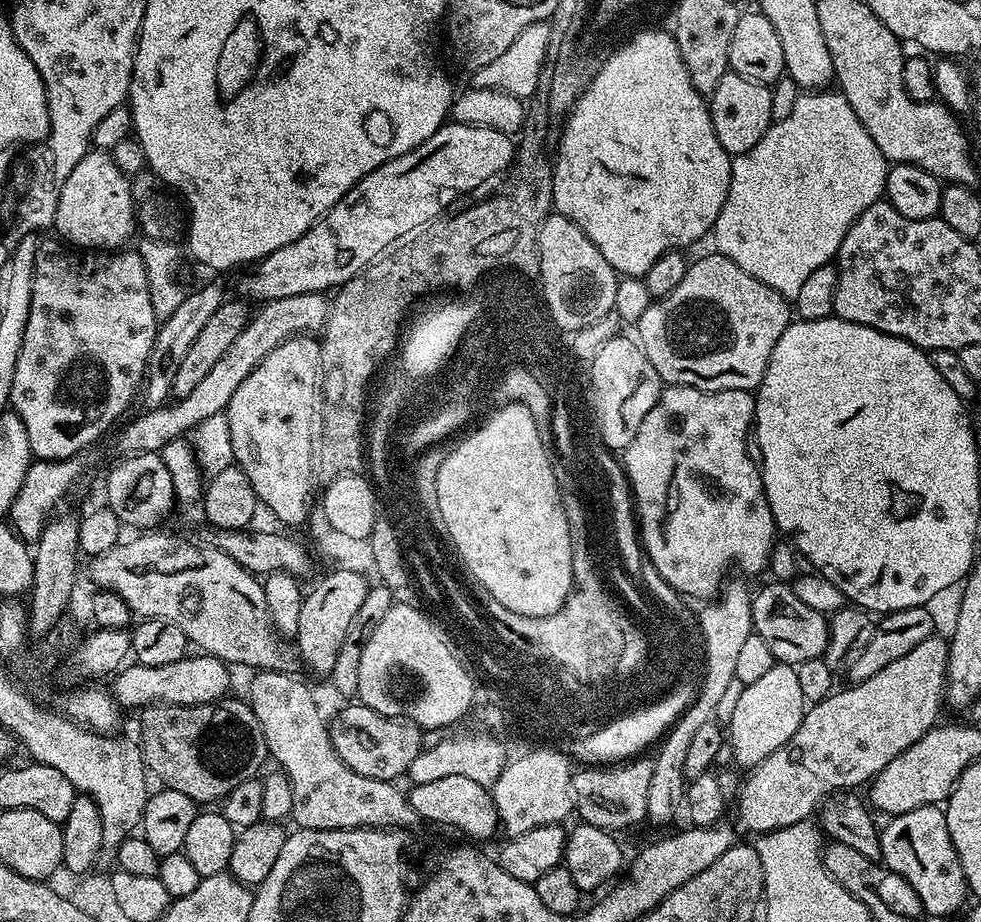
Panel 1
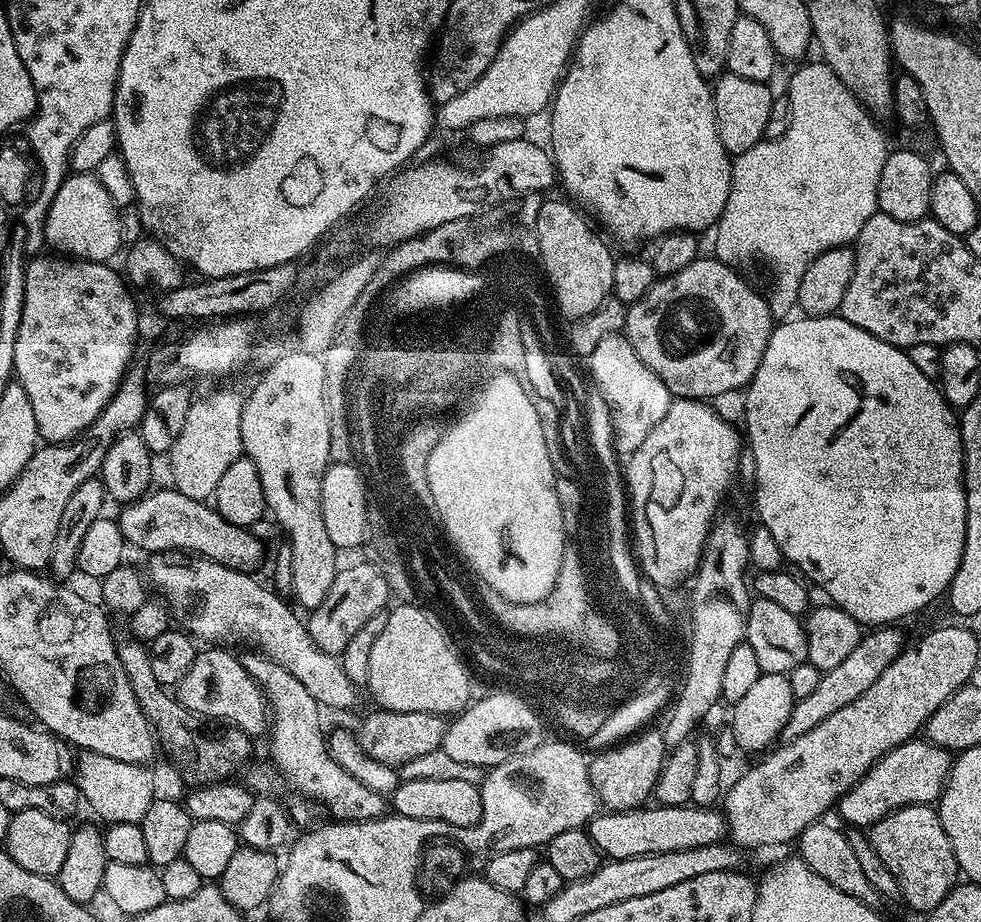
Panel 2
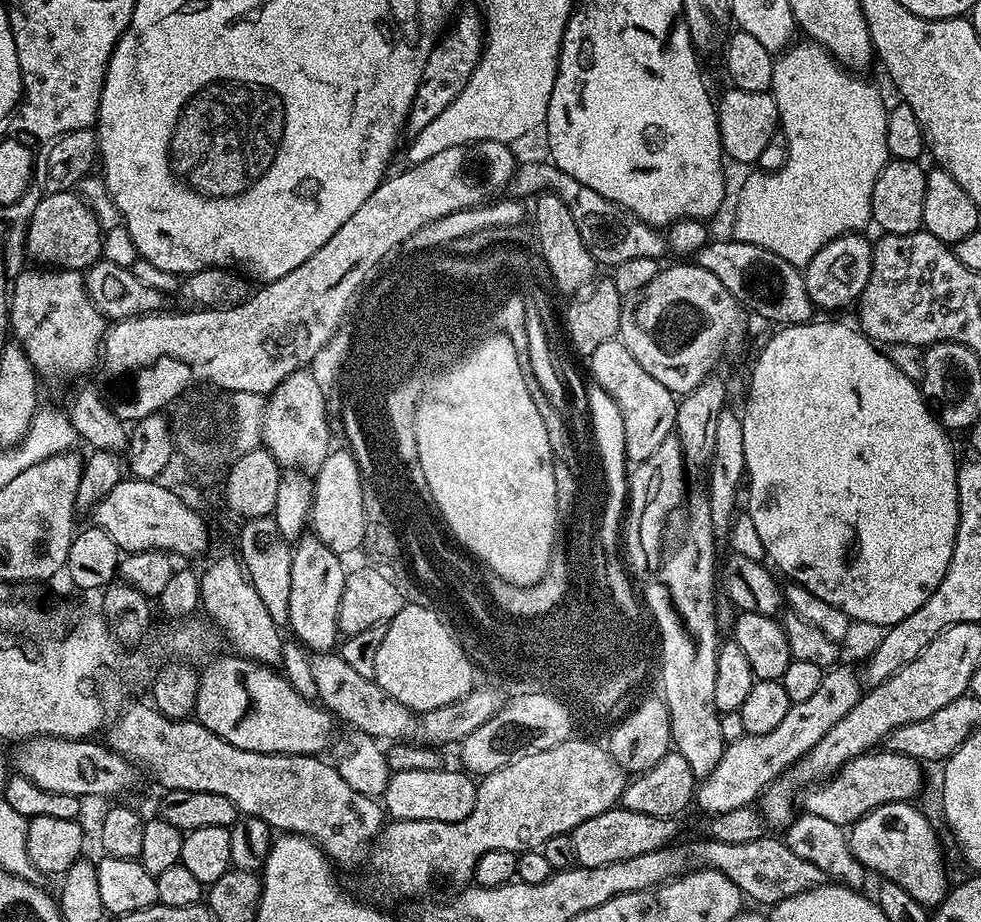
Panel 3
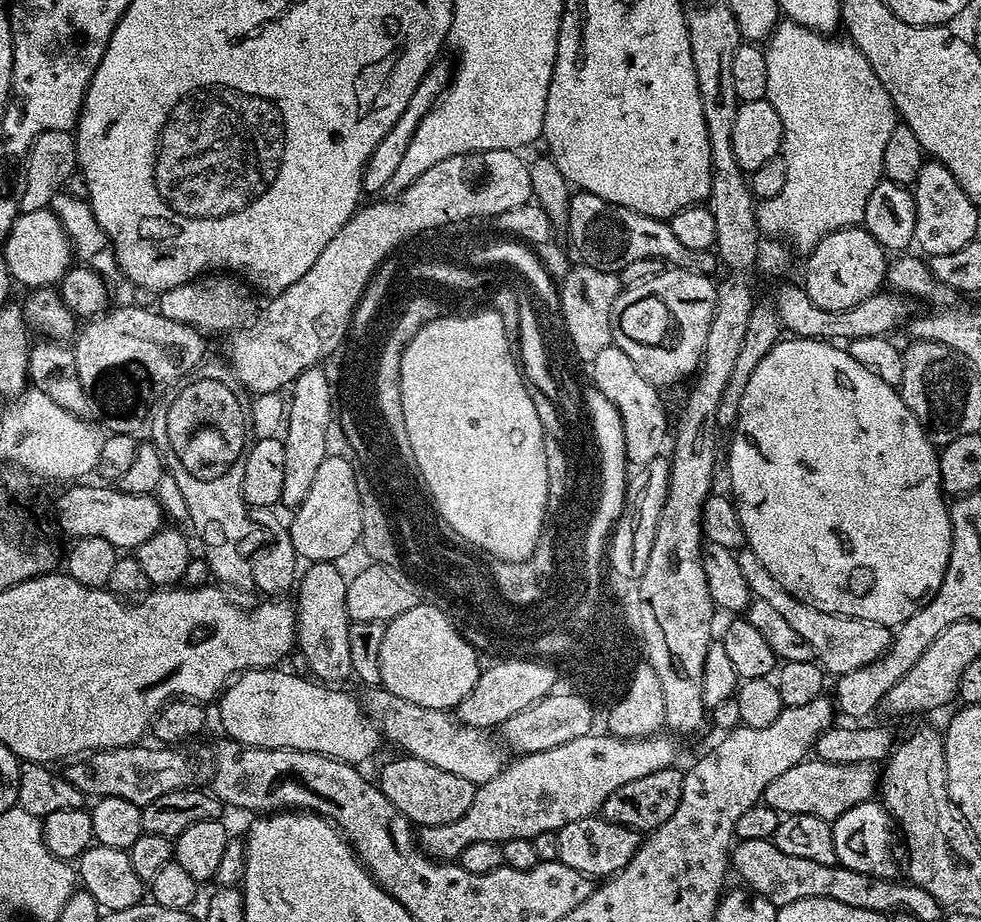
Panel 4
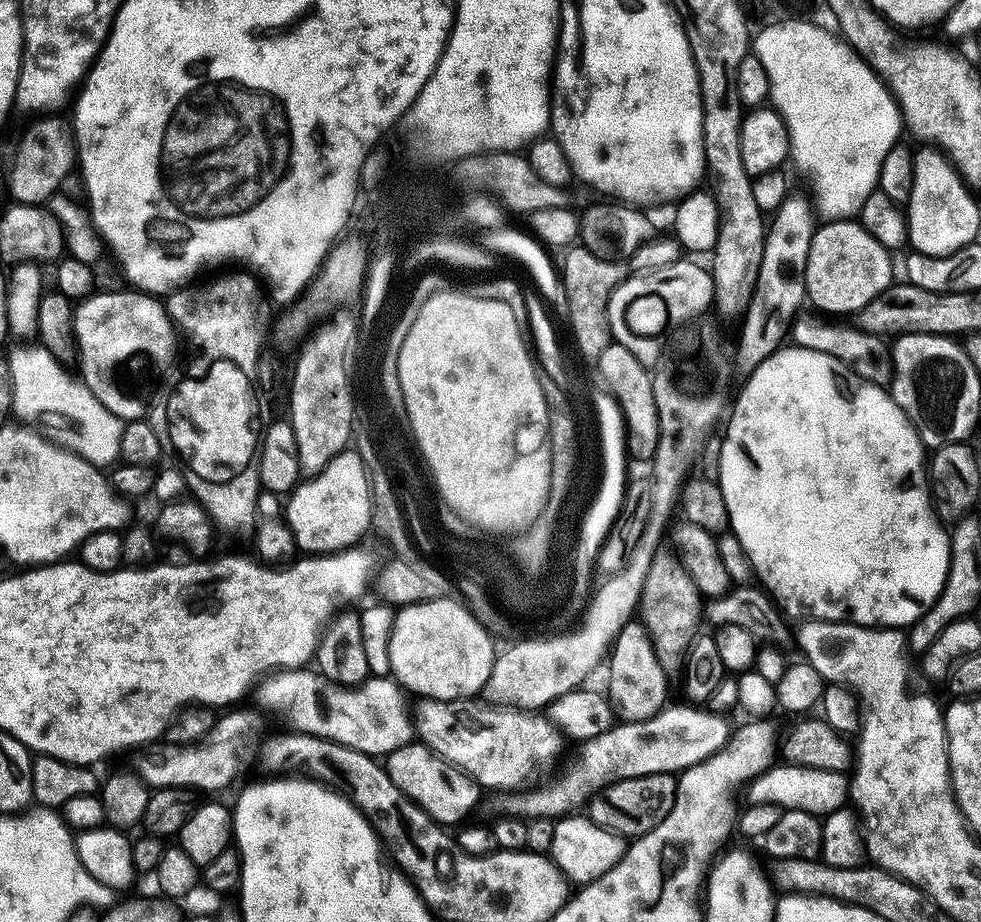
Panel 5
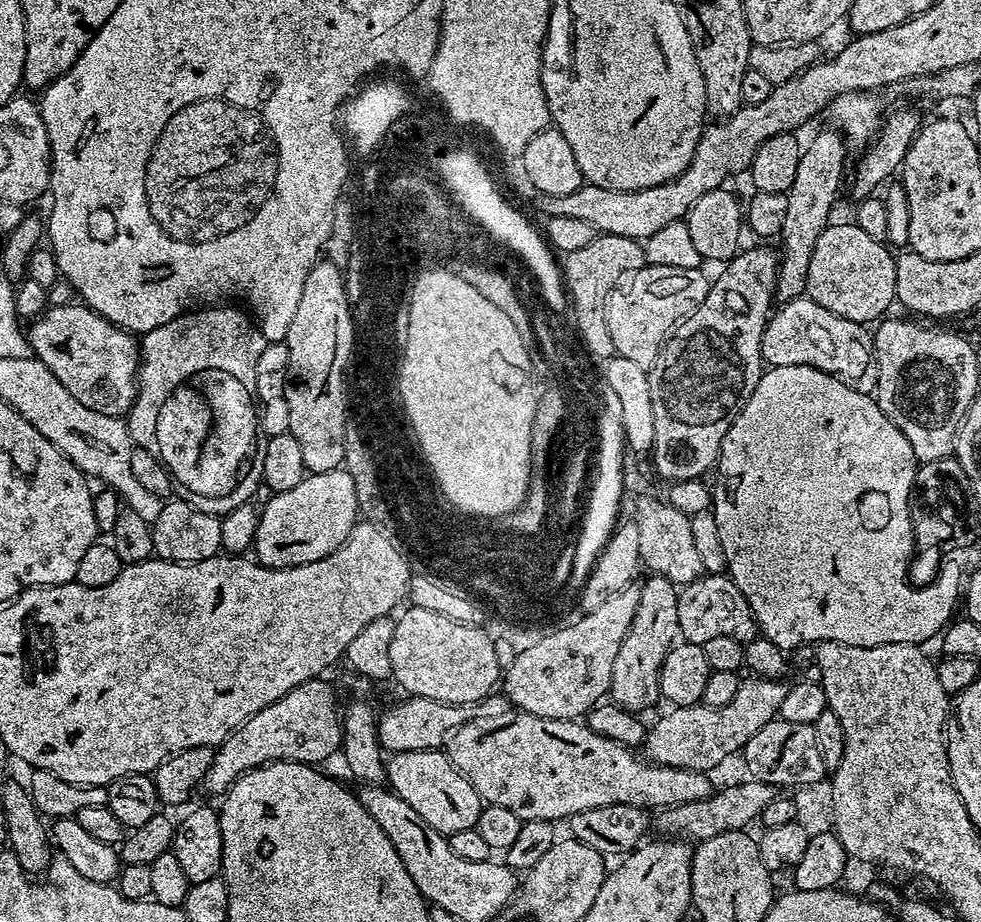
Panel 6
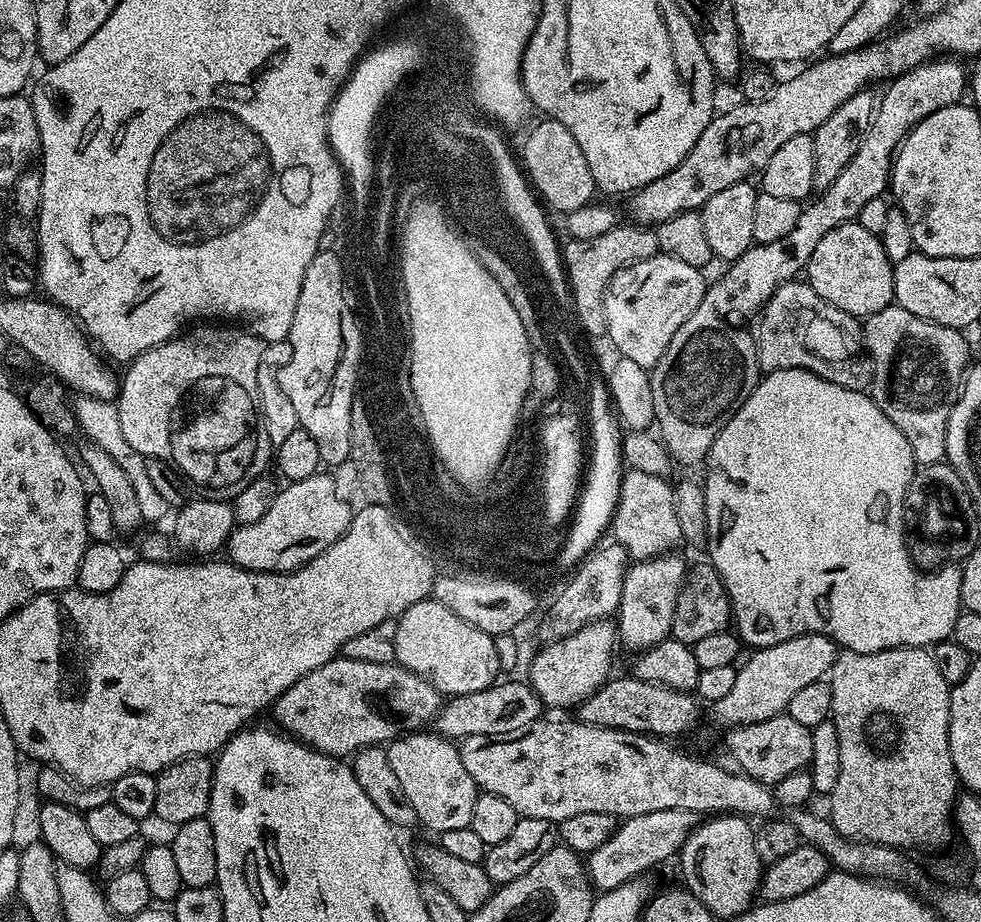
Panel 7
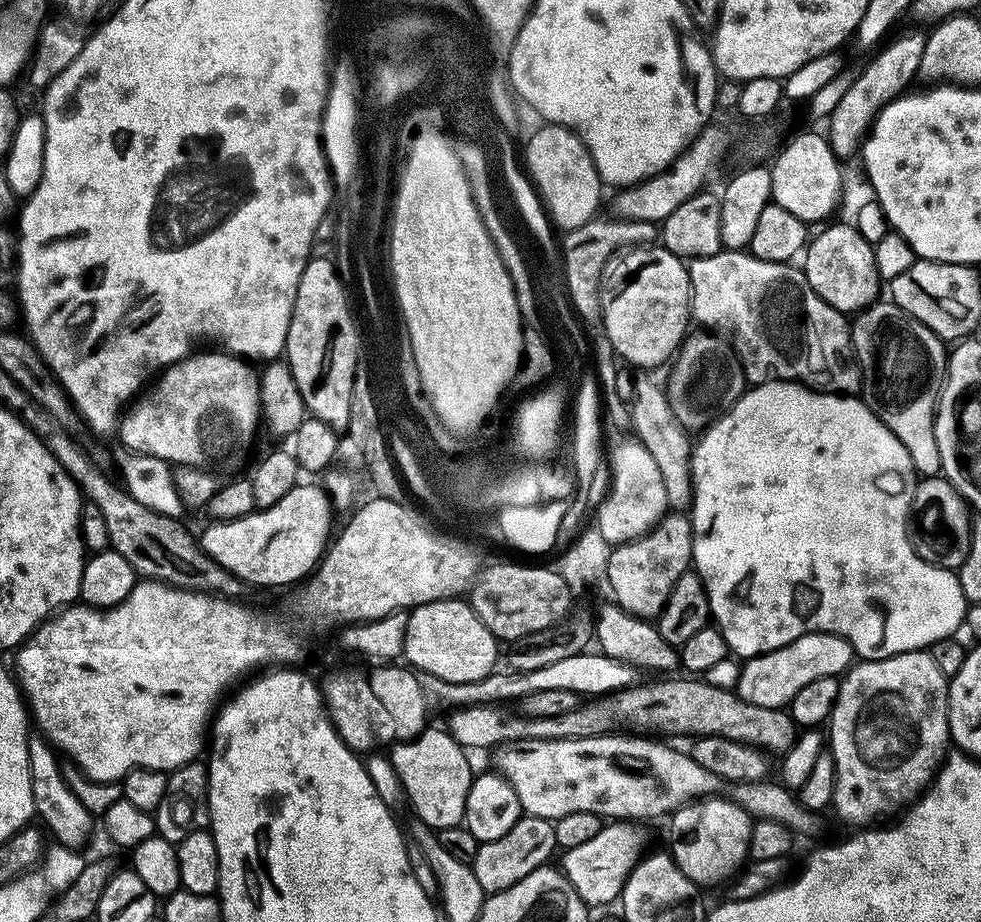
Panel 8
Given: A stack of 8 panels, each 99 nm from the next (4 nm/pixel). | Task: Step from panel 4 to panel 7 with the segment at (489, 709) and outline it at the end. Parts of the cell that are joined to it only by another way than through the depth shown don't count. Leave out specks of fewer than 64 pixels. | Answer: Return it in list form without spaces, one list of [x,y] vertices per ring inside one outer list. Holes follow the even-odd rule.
[[[611,619],[596,620],[593,624],[582,626],[582,630],[566,638],[556,640],[553,644],[544,644],[531,657],[533,660],[528,668],[528,676],[526,675],[527,683],[541,705],[575,709],[591,698],[603,684],[608,683],[608,671],[612,668],[612,651],[615,650],[616,644],[618,648],[618,628]]]

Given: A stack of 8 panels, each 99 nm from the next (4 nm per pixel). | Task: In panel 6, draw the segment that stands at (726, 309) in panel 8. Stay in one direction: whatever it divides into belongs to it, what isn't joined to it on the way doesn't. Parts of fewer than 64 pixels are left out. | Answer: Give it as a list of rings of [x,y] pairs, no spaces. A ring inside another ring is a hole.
[[[807,298],[789,300],[781,303],[779,307],[771,313],[769,322],[764,327],[764,337],[760,339],[760,354],[765,365],[781,368],[805,364],[837,376],[860,392],[875,393],[876,342],[873,333],[867,327],[850,318],[842,318],[826,310],[826,306],[818,306],[818,302]],[[840,328],[849,328],[850,331],[856,332],[848,344],[848,349],[841,356]]]

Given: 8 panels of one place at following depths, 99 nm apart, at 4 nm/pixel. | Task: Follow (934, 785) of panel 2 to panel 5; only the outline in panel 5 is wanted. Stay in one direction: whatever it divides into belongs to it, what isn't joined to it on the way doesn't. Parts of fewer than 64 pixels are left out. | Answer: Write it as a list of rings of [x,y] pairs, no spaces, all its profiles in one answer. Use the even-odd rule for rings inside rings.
[[[780,762],[763,772],[757,780],[751,781],[747,785],[747,791],[749,805],[777,804],[782,810],[809,812],[811,816],[823,818],[831,812],[841,811],[849,803],[850,780],[842,772],[805,768],[798,764]]]

